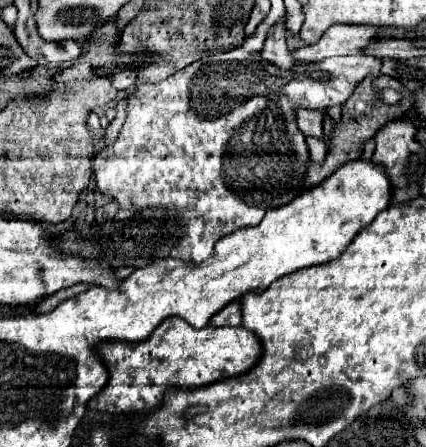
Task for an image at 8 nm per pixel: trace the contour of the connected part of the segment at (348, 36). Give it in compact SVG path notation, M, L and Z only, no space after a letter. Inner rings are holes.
M334 24L322 34L322 38L316 44L296 48L294 52L290 52L290 56L294 58L294 62L314 64L340 54L358 54L360 48L368 46L370 40L376 38L376 32L378 32L376 26Z

